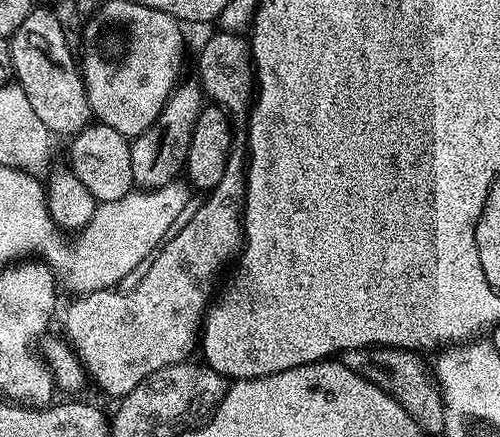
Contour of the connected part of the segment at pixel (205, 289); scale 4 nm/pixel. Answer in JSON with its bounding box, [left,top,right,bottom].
[64,30,255,400]

